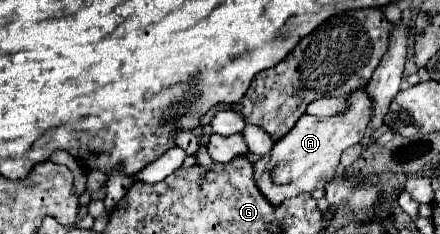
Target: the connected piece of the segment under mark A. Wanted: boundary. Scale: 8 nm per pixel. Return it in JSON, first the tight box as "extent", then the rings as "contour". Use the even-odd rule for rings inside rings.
{"extent":[254,86,374,206],"contour":[[[366,86],[350,92],[346,96],[346,100],[348,100],[348,104],[346,104],[348,108],[344,112],[334,114],[334,116],[308,116],[308,114],[304,114],[296,122],[296,126],[282,140],[278,140],[274,144],[274,148],[268,152],[268,156],[264,156],[256,162],[256,166],[254,166],[256,186],[268,198],[268,202],[272,202],[276,206],[286,198],[294,198],[298,194],[312,192],[316,188],[324,188],[328,178],[332,178],[336,172],[336,166],[340,162],[340,154],[348,146],[354,146],[364,138],[366,128],[374,116],[374,100],[366,92]],[[276,164],[292,164],[292,180],[286,186],[278,186],[270,180],[270,170]]]}

